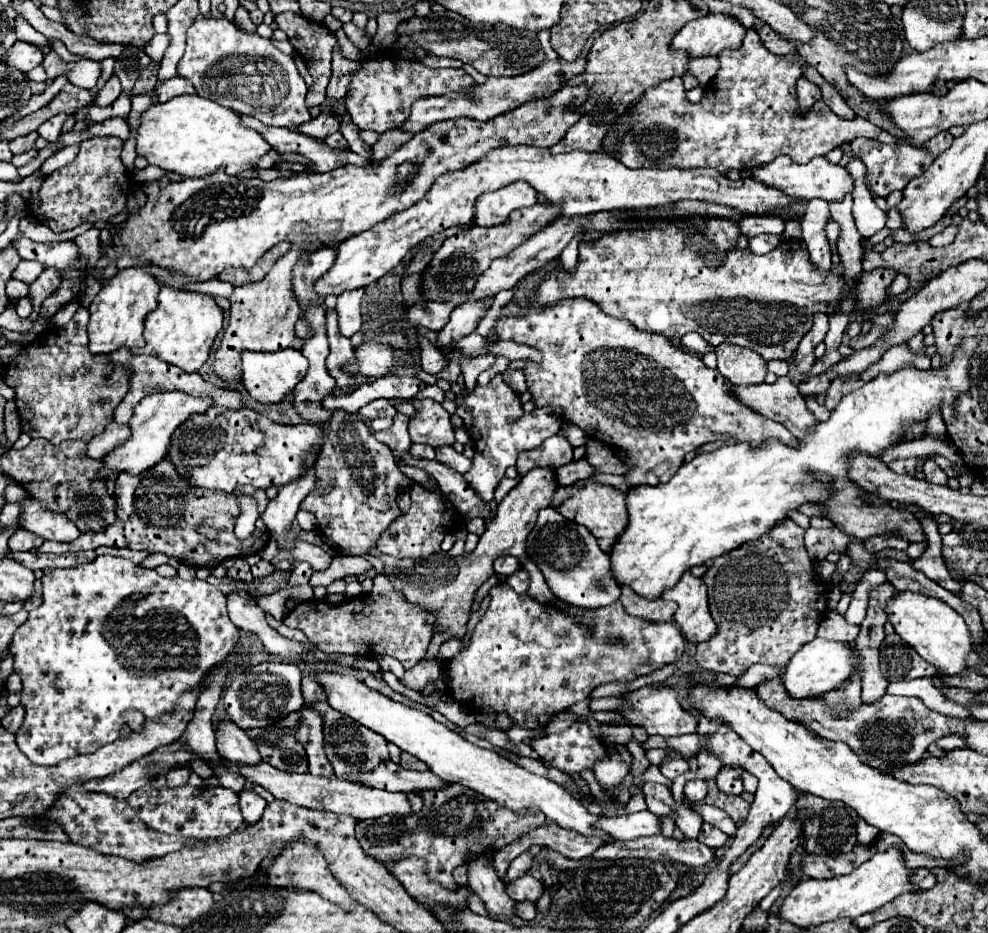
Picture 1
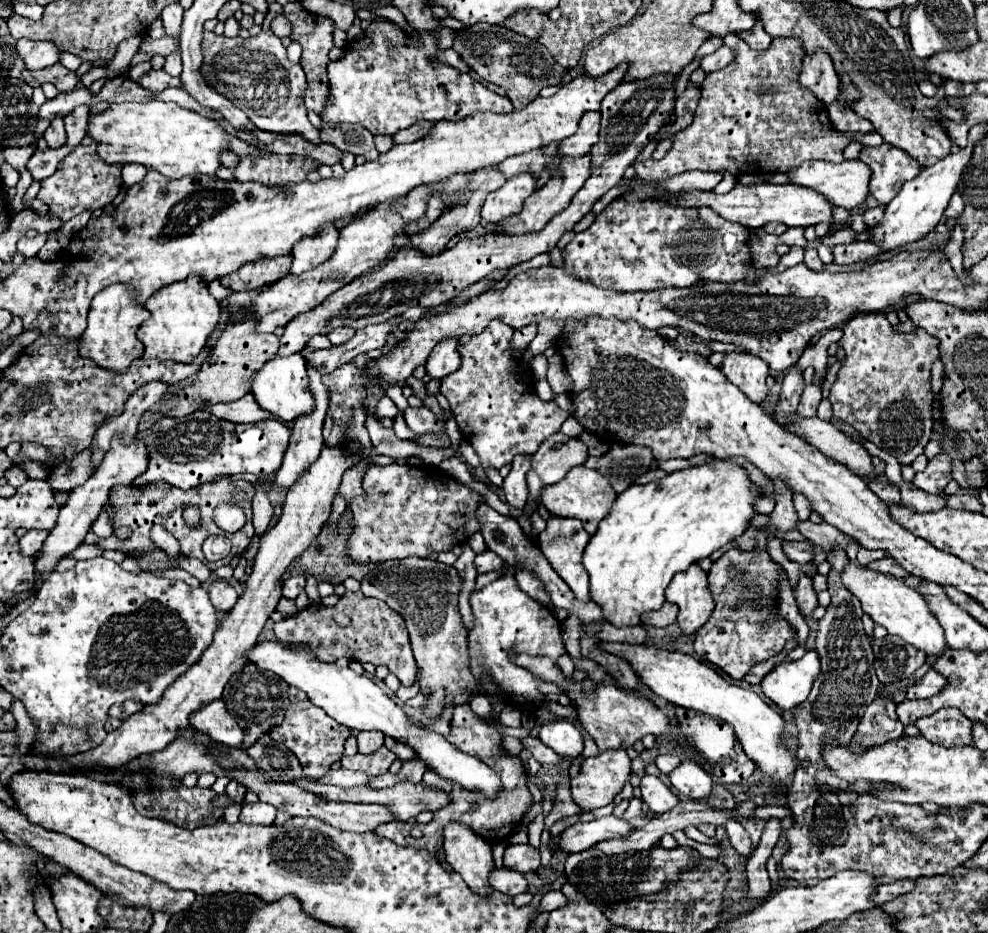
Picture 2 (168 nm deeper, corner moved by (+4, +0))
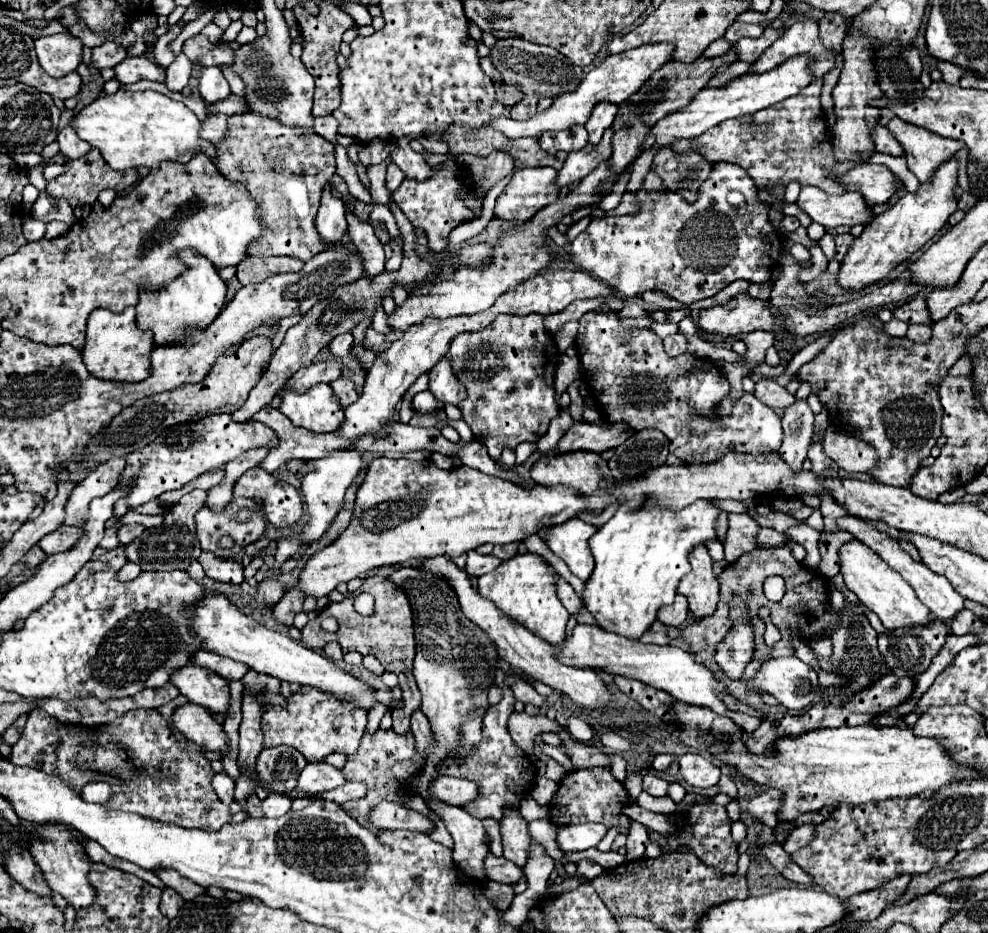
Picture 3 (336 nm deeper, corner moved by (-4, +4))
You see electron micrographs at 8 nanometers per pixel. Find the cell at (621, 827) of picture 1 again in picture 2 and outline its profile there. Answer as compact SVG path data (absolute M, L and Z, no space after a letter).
M610 815L610 817L590 821L590 823L576 823L576 825L568 827L560 835L558 843L560 843L562 851L572 855L572 853L580 853L580 851L590 849L604 839L620 837L620 835L628 833L628 829L630 829L630 823Z

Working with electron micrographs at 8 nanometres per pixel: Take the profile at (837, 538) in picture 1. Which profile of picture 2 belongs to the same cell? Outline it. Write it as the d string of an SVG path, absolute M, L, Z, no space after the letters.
M782 541L782 551L790 561L796 561L800 565L806 565L814 557L814 545L810 541L806 543L794 543L794 541Z

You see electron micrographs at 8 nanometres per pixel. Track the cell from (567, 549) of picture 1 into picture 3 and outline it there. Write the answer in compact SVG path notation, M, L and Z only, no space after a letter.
M568 519L568 523L562 523L560 527L552 527L548 535L548 547L556 557L560 557L568 569L580 577L582 581L588 581L594 571L594 559L588 547L588 539L598 529L594 525L588 525L580 519Z

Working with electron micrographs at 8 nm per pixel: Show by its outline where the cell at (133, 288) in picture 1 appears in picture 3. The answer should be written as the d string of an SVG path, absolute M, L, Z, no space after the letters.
M126 307L122 313L112 313L106 309L96 309L90 313L86 329L86 345L82 349L82 355L88 371L94 373L96 377L110 381L128 381L128 383L142 381L148 377L152 349L154 349L152 335L142 333L136 327L134 307Z

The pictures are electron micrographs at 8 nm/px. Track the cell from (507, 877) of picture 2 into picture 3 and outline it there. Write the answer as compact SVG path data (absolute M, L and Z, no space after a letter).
M492 853L484 861L484 869L486 869L486 877L490 881L496 881L496 883L514 885L514 883L518 883L524 877L522 867L518 867L516 863L508 861L504 857L494 857Z

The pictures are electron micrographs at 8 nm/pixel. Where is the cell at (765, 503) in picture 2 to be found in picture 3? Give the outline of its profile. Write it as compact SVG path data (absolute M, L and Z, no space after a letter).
M713 500L720 509L727 513L746 513L748 507L741 501L735 500Z

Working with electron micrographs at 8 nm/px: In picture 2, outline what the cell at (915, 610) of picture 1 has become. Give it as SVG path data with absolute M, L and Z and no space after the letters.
M850 561L844 567L840 579L842 579L842 585L848 587L848 591L854 597L860 599L862 611L866 615L870 615L876 625L882 625L890 635L902 637L906 643L912 643L916 649L924 651L930 657L938 657L946 649L946 639L944 639L944 631L942 631L940 623L928 611L928 605L924 605L922 595L918 595L902 579L872 571L854 561Z

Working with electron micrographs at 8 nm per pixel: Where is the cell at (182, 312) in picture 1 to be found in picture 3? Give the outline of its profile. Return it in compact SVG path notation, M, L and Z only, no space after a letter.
M182 251L180 253L182 261L188 265L188 271L184 275L180 275L178 279L174 279L170 285L162 287L160 291L140 291L140 301L136 305L136 319L138 319L138 329L140 331L150 331L154 337L156 345L172 345L172 343L184 343L184 339L188 337L188 331L192 327L196 329L204 329L208 327L224 309L226 305L226 283L220 279L216 267L204 259L204 255L196 253L196 251Z

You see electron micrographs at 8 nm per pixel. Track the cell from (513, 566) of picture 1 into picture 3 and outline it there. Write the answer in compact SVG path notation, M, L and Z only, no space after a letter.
M468 551L468 561L466 561L466 573L468 575L484 575L494 571L502 561L496 559L494 555L478 555L476 551Z

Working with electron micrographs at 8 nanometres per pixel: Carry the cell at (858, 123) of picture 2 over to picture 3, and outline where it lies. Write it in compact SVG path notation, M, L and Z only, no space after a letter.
M876 125L872 129L872 139L874 139L874 147L876 151L880 153L888 153L888 155L902 155L902 147L900 143L894 139L894 135L882 127L882 125Z

